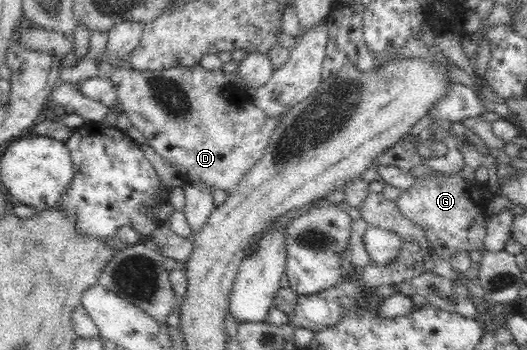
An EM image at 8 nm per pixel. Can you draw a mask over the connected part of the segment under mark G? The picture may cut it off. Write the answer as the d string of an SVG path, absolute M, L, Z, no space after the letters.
M430 168L426 175L413 176L412 186L401 191L395 203L404 218L422 229L432 248L439 251L439 258L450 261L456 254L485 246L486 222L491 213L486 209L490 196L486 196L484 185L466 178L464 169L448 173Z

